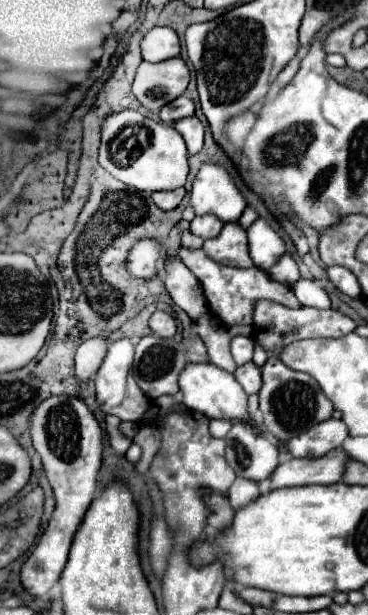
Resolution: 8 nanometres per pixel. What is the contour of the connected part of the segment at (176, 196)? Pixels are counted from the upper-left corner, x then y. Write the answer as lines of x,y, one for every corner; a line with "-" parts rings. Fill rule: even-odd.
176,188
176,190
170,190
170,192
154,192
152,200
160,210
174,210
182,202
184,194
186,194
184,188

